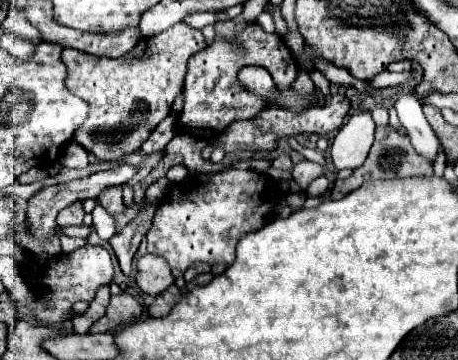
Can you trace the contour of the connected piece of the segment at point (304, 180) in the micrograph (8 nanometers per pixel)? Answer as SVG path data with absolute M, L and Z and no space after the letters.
M301 159L301 161L297 161L295 167L293 167L293 179L297 181L297 185L299 185L303 191L311 185L311 181L315 181L315 179L321 177L321 175L325 175L325 169L323 169L319 163L315 163L315 161Z

